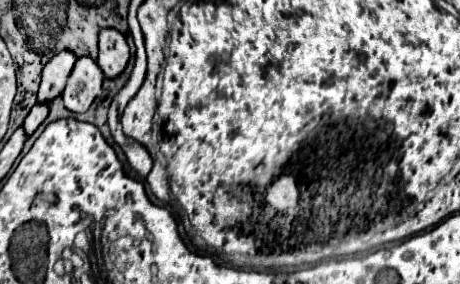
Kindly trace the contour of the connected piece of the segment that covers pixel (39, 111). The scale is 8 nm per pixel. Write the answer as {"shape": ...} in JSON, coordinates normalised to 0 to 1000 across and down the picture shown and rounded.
{"shape":[[[78,366],[78,373],[65,387],[65,401],[57,408],[52,437],[48,437],[57,479],[70,479],[70,472],[78,465],[78,451],[100,423],[100,408],[104,408],[104,380],[91,373],[91,366]]]}

